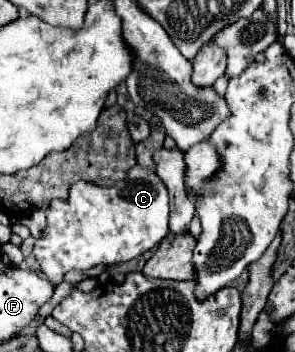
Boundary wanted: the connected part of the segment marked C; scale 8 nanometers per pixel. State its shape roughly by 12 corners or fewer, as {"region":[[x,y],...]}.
{"region":[[134,165],[52,201],[34,257],[52,285],[168,235],[168,189]]}

